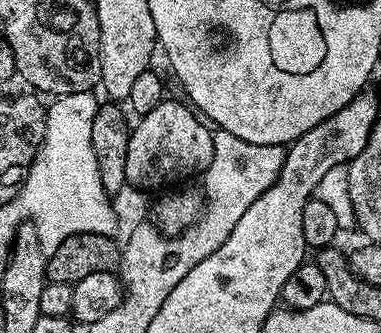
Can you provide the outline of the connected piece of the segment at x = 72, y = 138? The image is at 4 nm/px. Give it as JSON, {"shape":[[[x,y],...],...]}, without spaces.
{"shape":[[[72,93],[59,95],[49,103],[45,113],[45,129],[43,137],[35,151],[35,158],[24,175],[24,183],[18,186],[20,206],[24,210],[32,210],[36,220],[32,224],[34,233],[40,241],[41,249],[46,252],[54,251],[61,243],[66,242],[71,236],[80,233],[96,233],[98,235],[111,235],[114,230],[113,206],[111,197],[105,192],[101,182],[99,170],[96,168],[96,156],[90,138],[92,120],[100,107],[95,93]]]}

